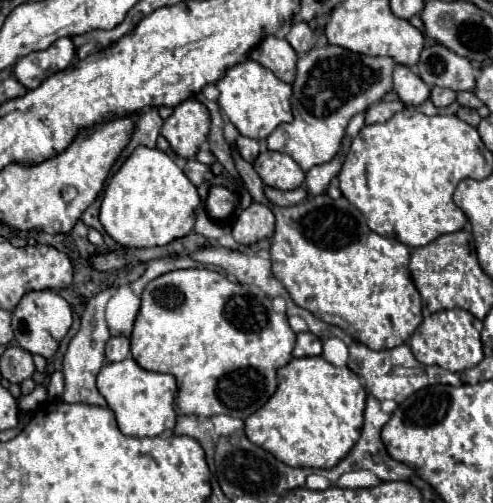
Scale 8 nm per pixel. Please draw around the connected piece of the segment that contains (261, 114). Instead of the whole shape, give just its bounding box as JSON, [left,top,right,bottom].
[217,60,293,140]

